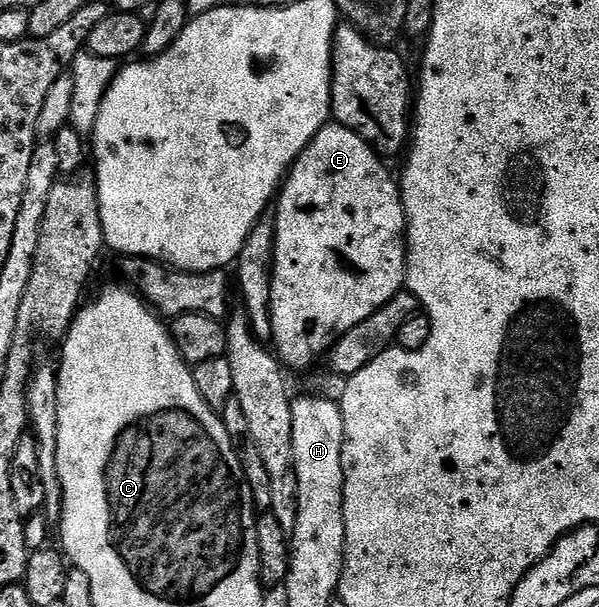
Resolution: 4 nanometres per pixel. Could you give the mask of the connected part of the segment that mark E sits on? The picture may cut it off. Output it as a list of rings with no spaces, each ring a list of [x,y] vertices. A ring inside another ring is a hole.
[[[332,121],[324,126],[310,141],[310,145],[292,164],[279,192],[278,202],[274,207],[276,216],[276,248],[272,258],[272,288],[270,289],[270,309],[272,310],[272,337],[275,354],[285,368],[293,367],[296,371],[304,371],[316,363],[319,355],[327,356],[336,342],[354,325],[366,321],[382,305],[386,305],[395,295],[399,295],[406,283],[408,253],[406,250],[406,224],[404,222],[404,205],[400,201],[400,189],[397,180],[392,179],[390,172],[384,168],[385,160],[381,158],[375,147],[348,127],[341,127]]]

